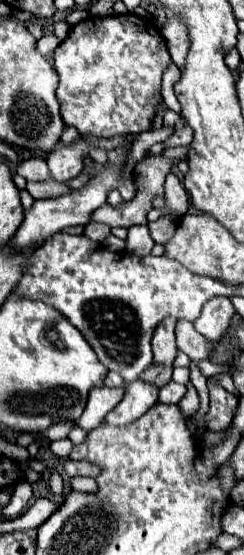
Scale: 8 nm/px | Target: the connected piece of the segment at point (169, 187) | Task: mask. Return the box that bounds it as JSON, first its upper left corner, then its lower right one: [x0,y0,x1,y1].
[164,173,190,217]

